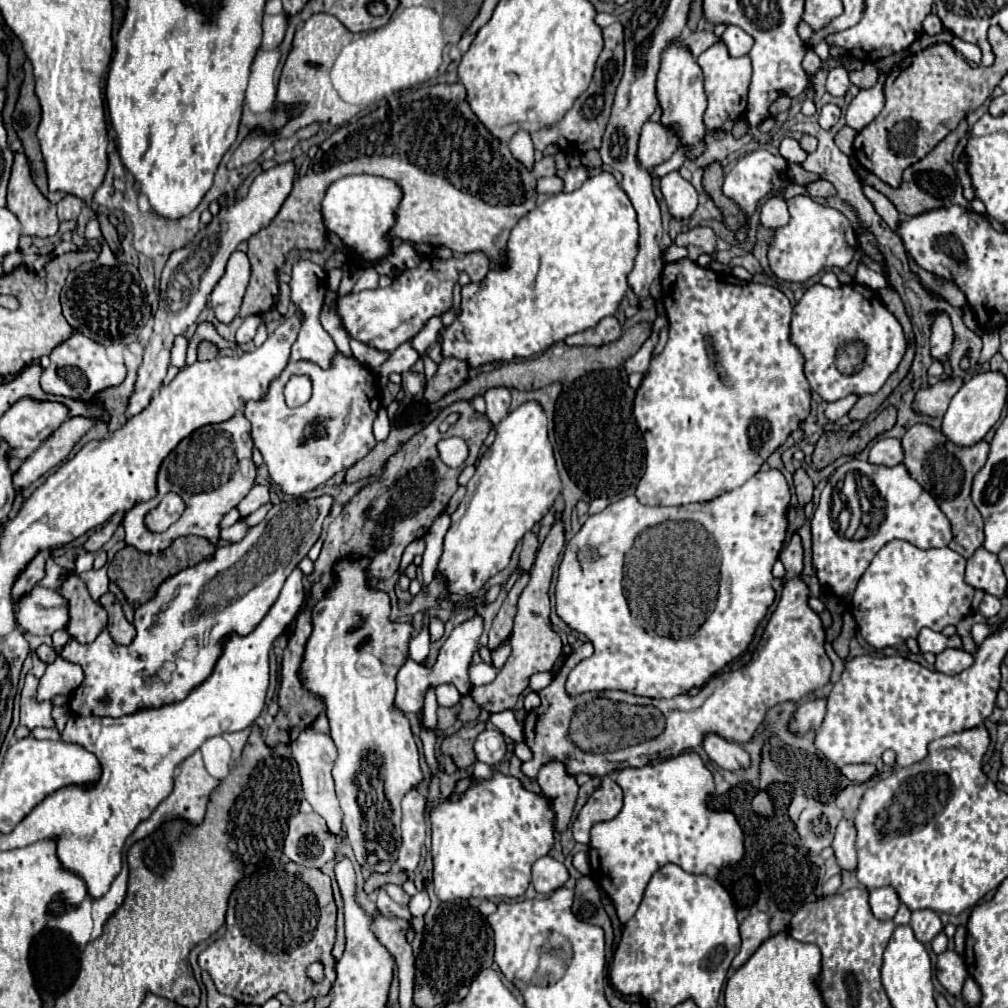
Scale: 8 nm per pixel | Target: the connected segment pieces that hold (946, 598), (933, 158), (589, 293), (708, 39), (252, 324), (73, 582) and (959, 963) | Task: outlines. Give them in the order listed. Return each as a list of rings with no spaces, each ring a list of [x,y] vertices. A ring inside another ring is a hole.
[[[891,540],[889,544],[885,544],[885,546],[875,554],[873,562],[871,562],[869,568],[865,570],[865,574],[861,576],[861,580],[859,580],[859,584],[857,584],[855,592],[853,592],[853,598],[851,598],[851,614],[853,614],[855,622],[857,622],[857,628],[859,628],[859,620],[861,620],[861,636],[865,638],[865,642],[867,642],[869,646],[881,650],[881,648],[887,648],[887,646],[899,646],[899,644],[903,644],[907,638],[917,638],[919,630],[925,628],[925,626],[927,626],[927,628],[933,628],[933,630],[943,630],[947,624],[957,624],[957,622],[959,622],[961,618],[965,618],[967,612],[971,610],[971,600],[973,600],[973,592],[975,592],[975,588],[971,588],[969,584],[963,582],[963,576],[965,576],[965,558],[963,558],[963,556],[957,556],[953,550],[949,550],[949,548],[929,548],[929,550],[921,550],[921,548],[917,548],[917,546],[913,546],[913,544],[905,542],[905,540]]]
[[[961,120],[959,126],[957,126],[951,134],[947,134],[923,160],[919,160],[917,164],[913,164],[913,166],[909,166],[909,168],[905,170],[903,182],[901,182],[901,186],[899,186],[897,190],[893,190],[893,188],[887,186],[885,182],[881,182],[875,174],[867,174],[867,176],[863,178],[863,184],[869,184],[869,186],[873,186],[877,192],[885,194],[885,196],[895,204],[895,208],[897,208],[901,214],[905,214],[905,216],[919,216],[919,214],[923,214],[923,212],[949,206],[949,200],[951,200],[951,196],[953,196],[953,192],[955,192],[955,182],[957,182],[957,178],[955,178],[955,168],[953,168],[953,152],[955,152],[955,148],[957,148],[959,140],[967,134],[967,130],[969,130],[967,120]]]
[[[611,172],[595,174],[573,192],[549,196],[513,228],[507,244],[509,266],[491,270],[485,280],[471,282],[463,288],[461,316],[443,332],[443,356],[467,360],[469,366],[477,368],[487,362],[531,358],[533,354],[545,352],[557,340],[595,328],[601,318],[617,312],[629,290],[627,274],[633,270],[637,240],[637,214]]]
[[[709,30],[687,32],[687,34],[681,38],[681,42],[685,42],[685,46],[689,46],[689,50],[693,52],[695,58],[697,58],[701,52],[705,52],[709,46],[713,46],[715,42],[719,42],[719,40],[721,40],[721,38],[715,36],[715,34],[709,32]]]
[[[247,316],[241,324],[241,328],[237,330],[237,344],[243,344],[243,342],[251,342],[255,332],[257,332],[257,326],[261,324],[261,316]]]
[[[69,578],[59,592],[69,600],[71,608],[71,620],[67,626],[69,634],[81,644],[93,642],[107,626],[107,612],[91,600],[89,592],[77,582],[77,578]]]
[[[945,950],[937,956],[937,980],[947,988],[953,996],[961,996],[961,986],[967,978],[967,970],[963,958],[955,950]]]

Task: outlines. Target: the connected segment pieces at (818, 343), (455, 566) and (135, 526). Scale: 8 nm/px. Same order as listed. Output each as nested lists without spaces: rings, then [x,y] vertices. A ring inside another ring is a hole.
[[[823,284],[809,286],[793,306],[789,340],[805,358],[803,372],[811,390],[825,402],[835,402],[849,394],[875,394],[895,372],[907,348],[897,318],[885,308],[879,292],[863,284],[843,284],[835,290]],[[845,338],[865,338],[865,342],[869,342],[869,362],[865,362],[865,370],[861,370],[861,374],[853,374],[853,378],[841,378],[841,374],[833,370],[833,350],[837,350],[837,342],[845,342]]]
[[[537,400],[523,402],[519,408],[509,412],[495,426],[495,442],[481,456],[475,476],[467,482],[467,494],[459,508],[451,514],[451,528],[445,536],[443,556],[439,560],[439,574],[445,574],[449,580],[449,590],[455,594],[473,594],[477,592],[491,576],[507,568],[509,558],[523,538],[525,532],[533,528],[553,506],[555,498],[561,492],[561,480],[553,458],[553,446],[547,438],[547,416]]]
[[[237,412],[233,418],[225,422],[201,426],[193,434],[183,438],[159,468],[157,496],[151,498],[149,502],[135,504],[125,514],[123,522],[123,528],[127,532],[125,542],[137,546],[137,550],[165,550],[165,546],[171,546],[175,538],[185,534],[195,534],[201,538],[209,538],[209,542],[217,542],[221,518],[231,508],[235,508],[255,484],[257,466],[251,458],[251,450],[253,450],[251,424],[241,412]],[[167,492],[175,492],[183,498],[185,512],[165,532],[151,532],[145,526],[145,516],[161,502],[161,498]]]

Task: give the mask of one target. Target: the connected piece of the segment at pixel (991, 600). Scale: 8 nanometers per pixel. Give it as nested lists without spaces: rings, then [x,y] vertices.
[[[985,594],[983,602],[981,602],[981,606],[979,606],[979,612],[981,612],[985,618],[993,618],[993,616],[999,612],[999,608],[1001,608],[1001,602],[999,602],[999,598]]]

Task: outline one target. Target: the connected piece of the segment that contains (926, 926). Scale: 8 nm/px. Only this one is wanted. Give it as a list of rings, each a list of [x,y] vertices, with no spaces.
[[[915,910],[915,912],[911,912],[909,926],[913,928],[915,938],[919,942],[931,942],[943,930],[943,924],[941,924],[939,916],[933,910]]]

